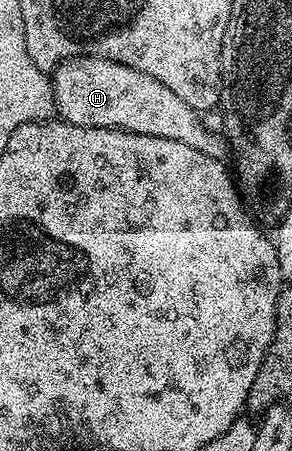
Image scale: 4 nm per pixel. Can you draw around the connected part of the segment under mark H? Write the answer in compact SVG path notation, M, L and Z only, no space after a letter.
M68 58L55 67L50 80L55 93L55 114L64 122L161 136L189 144L189 148L210 158L222 159L223 153L228 153L224 135L207 130L200 111L185 104L161 80L153 80L153 76L137 72L137 68L104 58Z

